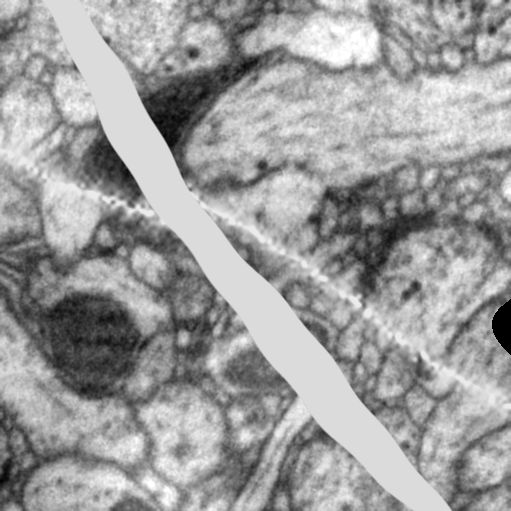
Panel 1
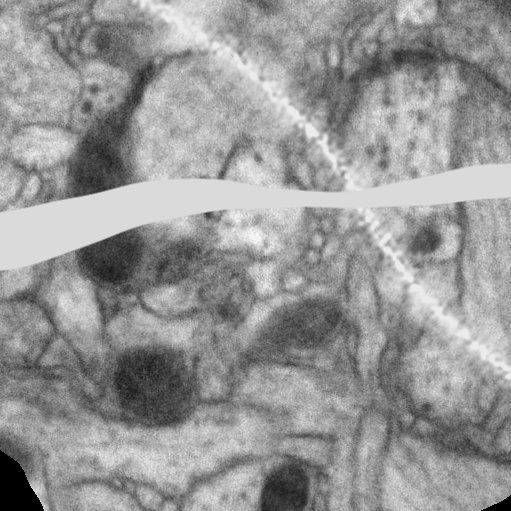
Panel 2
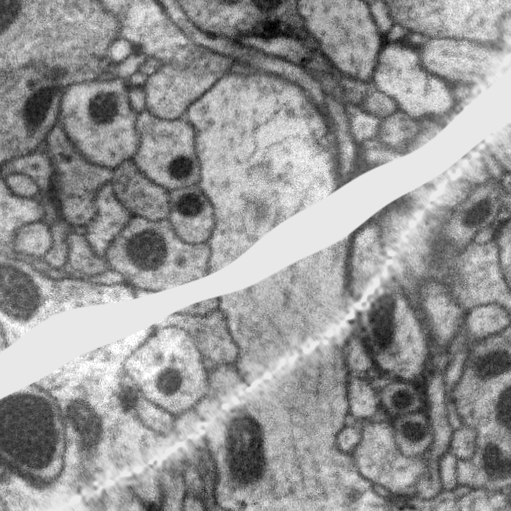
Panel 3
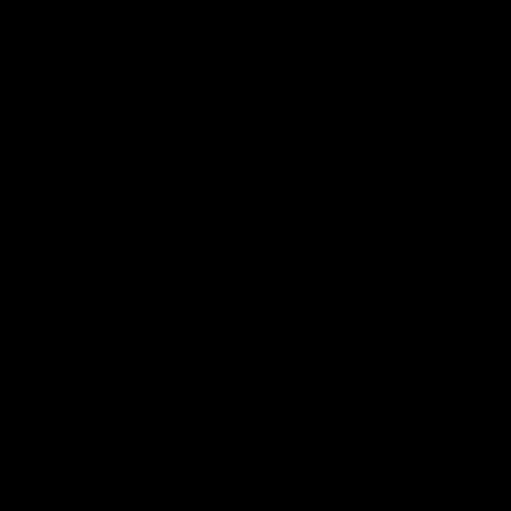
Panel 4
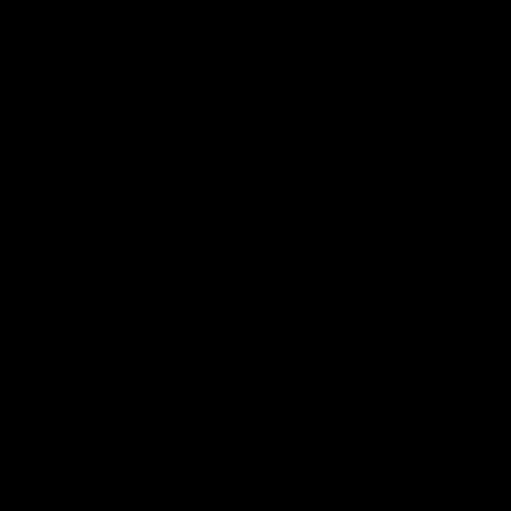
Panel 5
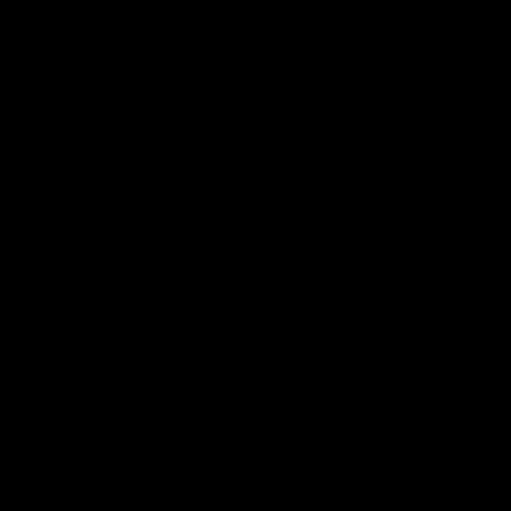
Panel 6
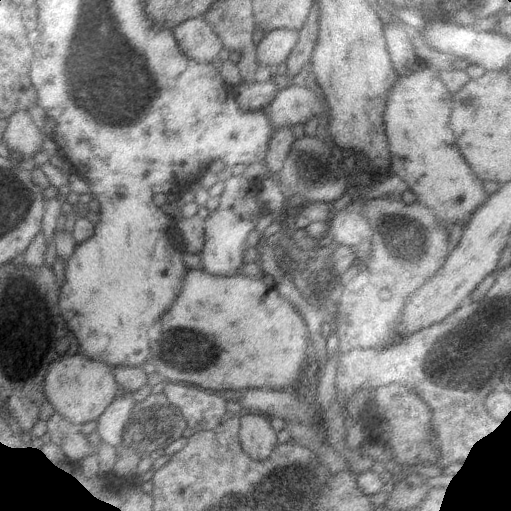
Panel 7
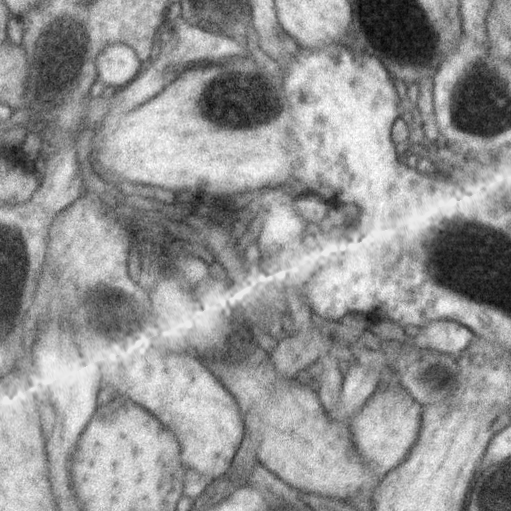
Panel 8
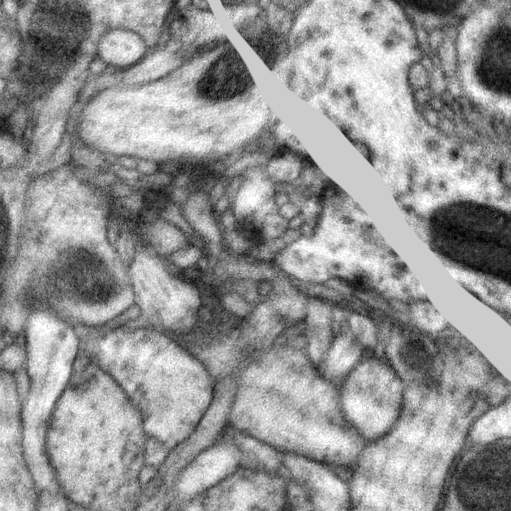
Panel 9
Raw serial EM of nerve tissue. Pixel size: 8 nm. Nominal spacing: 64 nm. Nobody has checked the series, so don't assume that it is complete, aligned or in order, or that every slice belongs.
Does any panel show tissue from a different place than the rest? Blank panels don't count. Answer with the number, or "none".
3

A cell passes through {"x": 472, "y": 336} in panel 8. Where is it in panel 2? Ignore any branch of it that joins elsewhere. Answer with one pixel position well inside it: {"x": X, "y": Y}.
{"x": 429, "y": 240}

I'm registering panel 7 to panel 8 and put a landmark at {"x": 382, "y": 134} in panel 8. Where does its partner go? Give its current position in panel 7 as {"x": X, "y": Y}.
{"x": 97, "y": 242}

